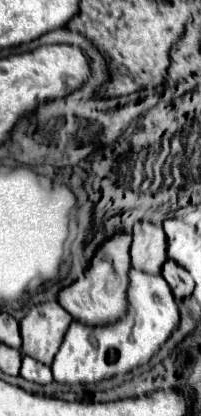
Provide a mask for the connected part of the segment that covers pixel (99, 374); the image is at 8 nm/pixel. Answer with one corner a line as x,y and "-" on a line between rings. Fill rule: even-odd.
131,268
127,300
129,308
123,320
105,326
87,326
75,320
69,324
67,334
59,346
59,352
51,364
51,372
57,382
89,384
89,382
101,382
111,374
129,372
135,366
145,364
177,328
179,308
169,284
161,276
-
93,336
95,340
91,340

